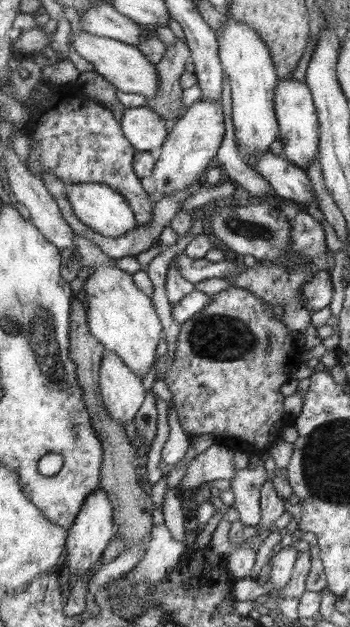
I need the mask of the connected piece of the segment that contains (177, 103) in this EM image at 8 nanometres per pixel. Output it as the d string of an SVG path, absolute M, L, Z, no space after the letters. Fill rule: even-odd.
M176 38L176 42L166 49L163 59L156 65L159 72L160 91L156 99L149 100L145 105L166 121L169 129L172 127L182 111L182 87L180 77L185 73L185 61L189 59L190 49L185 41Z

